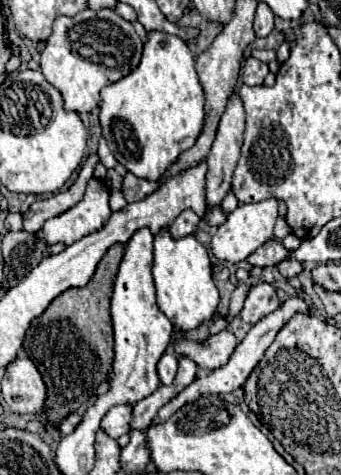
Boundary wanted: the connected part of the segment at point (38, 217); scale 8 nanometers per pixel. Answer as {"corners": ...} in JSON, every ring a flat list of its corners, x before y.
{"corners":[[92,153,92,155,86,159,86,163,82,165,80,175,78,175,76,183,74,183,70,189,66,189,66,191,62,191,62,193,58,193,58,195,54,195,54,197,50,197,50,199,42,199,42,201,32,203,30,209,22,215,22,217,24,217,24,231,28,231,28,233,38,233,48,219,58,217,58,215,62,215,64,211,68,211,70,207,74,207,74,205,84,197,86,183,88,183,88,179,92,177,94,167,96,167,98,163,100,163,98,153]]}

